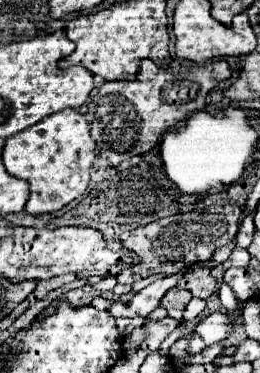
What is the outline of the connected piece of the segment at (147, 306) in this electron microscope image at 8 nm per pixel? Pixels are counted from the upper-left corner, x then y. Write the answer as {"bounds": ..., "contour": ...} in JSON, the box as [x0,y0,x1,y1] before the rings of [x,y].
{"bounds":[110,268,186,318],"contour":[[[182,268],[182,272],[174,274],[174,276],[166,276],[166,278],[160,278],[160,280],[154,280],[150,286],[146,286],[144,290],[140,290],[138,294],[134,294],[132,300],[128,302],[122,302],[122,300],[116,300],[110,308],[110,314],[114,318],[118,316],[126,316],[126,318],[136,318],[136,316],[142,316],[146,318],[154,308],[160,306],[160,300],[162,296],[176,288],[178,280],[186,274],[186,268]]]}

